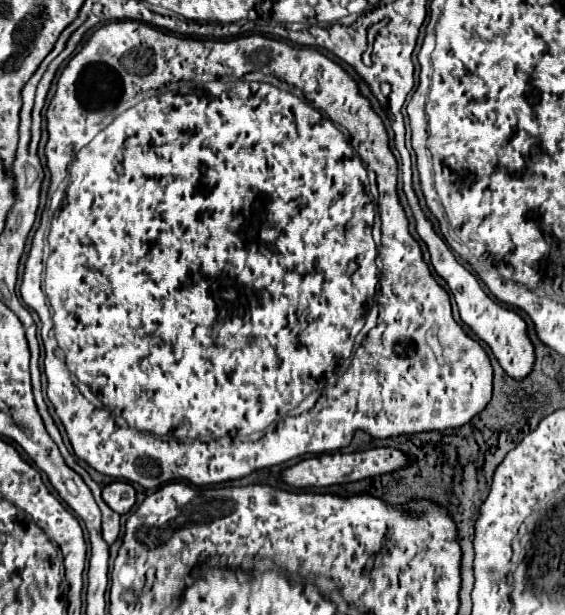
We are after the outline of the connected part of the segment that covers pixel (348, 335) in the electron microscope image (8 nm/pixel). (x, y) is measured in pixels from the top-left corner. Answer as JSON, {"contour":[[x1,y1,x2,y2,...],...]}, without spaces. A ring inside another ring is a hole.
{"contour":[[111,21,111,23,107,23,107,25,105,25,105,27,101,27,101,29,97,29,97,31,95,31,95,33,93,33,93,37,91,37,91,39,89,39,89,41,87,41,87,43,85,43,85,45,83,45,83,47,81,47,81,51,79,51,79,53,77,53,77,55,73,55,73,57,71,57,71,61,69,61,69,63,67,63,67,67,65,67,65,69,63,69,63,73,61,73,61,77,59,77,59,83,57,83,57,93,55,93,55,97,53,97,53,101,51,101,51,105,49,105,49,109,47,109,47,129,49,129,49,141,47,141,47,147,45,147,45,155,47,155,47,167,49,167,49,171,51,171,51,183,50,183,50,188,49,188,49,192,48,192,48,200,49,200,49,199,50,199,50,195,51,195,51,193,52,193,52,192,53,192,53,191,55,191,55,189,56,189,56,188,57,188,57,187,58,187,58,185,59,185,59,184,60,184,60,183,61,183,61,179,65,179,65,175,67,175,67,167,69,167,69,163,71,163,71,159,73,159,73,155,75,155,75,153,77,153,77,151,79,151,79,149,81,149,81,147,83,147,83,145,85,145,85,147,83,147,83,149,81,149,81,151,79,151,79,153,77,153,77,159,75,159,75,161,73,161,73,165,71,165,71,179,69,179,69,187,67,187,67,193,65,193,65,199,63,199,63,203,61,203,61,207,59,207,59,209,57,209,57,213,55,213,55,217,53,217,53,216,52,216,52,213,51,213,51,212,46,212,46,211,44,211,44,212,43,212,43,213,42,213,42,215,41,215,41,220,40,220,40,224,39,224,39,227,38,227,38,229,37,229,37,231,36,231,36,233,35,233,35,239,33,239,33,247,31,247,31,251,29,251,29,257,27,257,27,263,25,263,25,273,23,273,23,283,21,283,21,297,23,297,23,301,25,301,25,305,29,305,29,307,31,307,31,309,33,309,33,311,37,311,37,315,39,315,39,319,41,319,41,323,43,323,43,329,41,329,41,335,43,335,43,345,45,345,45,373,47,373,47,383,49,383,49,385,47,385,47,395,49,395,49,401,51,401,51,403,53,403,53,407,55,407,55,413,57,413,57,415,59,415,59,419,61,419,61,423,63,423,63,427,65,427,65,431,67,431,67,435,69,435,69,439,71,439,71,445,73,445,73,451,75,451,75,455,77,455,77,457,79,457,79,459,83,459,83,461,85,461,85,463,89,463,89,465,91,465,91,467,93,467,93,469,95,469,95,471,99,471,99,473,103,473,103,475,109,475,109,477,115,477,115,479,127,479,127,481,129,481,129,483,139,483,139,485,141,485,141,487,145,487,145,489,155,489,155,487,161,487,161,485,165,485,165,483,171,483,171,481,189,481,189,483,191,483,191,485,197,485,197,487,201,487,201,485,215,485,215,483,223,483,223,481,233,481,233,479,241,479,241,477,245,477,245,475,249,475,249,473,253,473,253,471,257,471,257,469,263,469,263,467,273,467,273,465,279,465,279,463,285,463,285,461,289,461,289,459,295,459,295,457,299,457,299,455,307,455,307,453,325,453,325,451,337,451,337,449,343,449,343,447,347,447,347,445,349,445,349,443,351,443,351,439,353,439,353,433,355,433,355,431,359,431,359,429,361,429,361,431,367,431,367,433,369,433,369,435,373,435,373,437,381,437,381,439,385,439,385,437,393,437,393,435,401,435,401,433,421,433,421,431,443,431,443,429,449,429,449,427,461,427,461,425,465,425,465,423,469,423,469,421,471,421,471,419,473,419,473,417,475,417,475,415,477,415,477,413,481,413,481,409,485,409,485,405,487,405,487,403,489,403,489,399,491,399,491,391,493,391,493,385,491,385,491,383,493,383,493,369,491,369,491,363,489,363,489,357,487,357,487,353,485,353,485,349,483,349,483,347,481,347,481,345,479,345,479,343,477,343,477,341,475,341,475,339,471,339,471,337,467,337,467,333,465,333,465,331,463,331,463,329,461,329,461,325,459,325,459,323,455,323,455,319,453,319,453,313,451,313,451,303,449,303,449,295,447,295,447,291,445,291,445,289,443,289,443,287,439,287,439,285,437,285,437,281,435,281,435,279,433,279,433,275,431,275,431,271,429,271,429,267,427,267,427,263,425,263,425,261,423,261,423,255,421,255,421,247,419,247,419,243,417,243,417,241,415,241,415,239,413,239,413,237,411,237,411,235,409,235,409,227,407,227,407,217,405,217,405,211,403,211,403,207,401,207,401,203,399,203,399,197,397,197,397,191,395,191,395,187,397,187,397,161,395,161,395,157,393,157,393,153,391,153,391,149,389,149,389,137,387,137,387,131,385,131,385,127,383,127,383,121,381,121,381,119,379,119,379,117,377,117,377,115,375,115,375,111,373,111,373,109,371,109,371,103,369,103,369,101,367,101,367,99,365,99,365,97,363,97,363,95,361,95,361,93,359,93,359,89,357,89,357,83,355,83,355,81,353,81,353,79,351,79,351,77,349,77,349,75,347,75,347,73,345,73,345,71,343,71,343,69,341,69,341,67,339,67,339,65,337,65,337,63,335,63,335,61,331,61,331,59,327,59,327,56,326,56,326,55,324,55,324,54,323,54,323,53,322,53,322,52,321,52,321,51,320,51,320,50,318,50,318,49,316,49,316,48,314,48,314,47,293,47,293,45,287,45,287,43,285,43,285,41,279,41,279,39,271,39,271,37,263,37,263,35,245,35,245,37,237,37,237,39,227,39,227,41,221,41,221,39,189,39,189,37,175,37,175,35,169,35,169,33,163,33,163,31,157,31,157,29,153,29,153,27,149,27,149,25,143,25,143,23,139,23,139,21],[253,71,261,71,261,73,265,73,265,75,275,75,275,77,277,77,277,79,279,79,279,81,283,81,283,83,289,83,289,85,295,85,295,87,297,87,297,89,301,89,301,91,303,91,303,97,305,97,305,99,303,99,303,97,297,97,297,95,291,95,291,93,289,93,289,91,283,91,283,89,279,89,279,87,273,87,273,85,267,85,267,83,243,83,243,81,237,81,237,83,223,83,223,81,213,81,213,83,197,83,197,81,193,81,193,87,187,87,187,89,173,89,173,91,165,91,165,93,161,93,161,95,155,95,155,97,147,97,147,99,143,99,143,101,141,101,141,103,137,103,137,105,135,105,135,107,131,107,131,109,127,109,127,111,125,111,125,113,121,113,121,115,117,115,117,117,115,117,115,115,113,115,113,113,119,113,119,111,123,111,123,107,121,107,121,103,127,103,127,101,129,101,129,99,131,99,131,97,135,97,135,95,137,95,137,93,143,93,143,91,149,91,149,89,163,89,163,87,167,87,167,85,169,85,169,83,177,83,177,81,191,81,191,79,193,79,193,77,195,77,195,75,201,75,201,73,209,73,209,75,213,75,213,77,217,77,217,79,223,79,223,77,235,77,235,79,239,79,239,77,243,77,243,75,247,75,247,73,253,73],[335,123,337,123,337,125,341,125,341,127,345,127,345,129,347,129,347,131,349,131,349,135,351,135,351,145,353,145,353,147,351,147,351,145,349,145,349,139,347,139,347,135,345,135,345,133,341,133,341,131,339,131,339,127,337,127,337,125,335,125],[363,163,365,163,365,165,367,165,367,169,369,169,369,171,375,171,375,175,377,175,377,187,379,187,379,203,383,203,383,211,379,211,379,219,381,219,381,247,379,247,379,259,381,259,381,275,379,275,379,269,377,269,377,265,375,265,375,257,377,257,377,245,375,245,375,241,373,241,373,237,371,237,371,223,373,223,373,217,375,217,375,203,373,203,373,197,371,197,371,195,369,195,369,179,367,179,367,169,365,169,365,165,363,165],[48,234,49,234,49,245,51,245,51,255,49,255,49,259,47,259,47,271,45,271,45,268,44,268,44,263,43,263,43,246,44,246,44,245,43,245,43,243,44,243,44,240,45,240,45,239,46,239,46,236,47,236,47,235,48,235],[93,235,95,235,95,259,93,259,93,255,91,255,91,271,87,271,87,257,89,257,89,255,87,255,87,249,89,249,89,247,91,247,91,245,89,245,89,241,91,241,91,237,93,237],[377,283,379,283,379,317,378,317,378,305,377,305,377,302,376,302,376,300,374,300,374,304,373,304,373,305,372,305,372,307,371,307,371,311,369,311,369,312,368,312,368,313,367,313,367,309,369,309,369,303,371,303,371,299,373,299,373,295,375,295,375,289,377,289],[433,325,437,325,437,327,439,327,439,333,437,333,437,337,439,337,439,343,441,343,441,347,443,347,443,359,445,359,445,363,443,363,443,365,439,365,439,363,437,363,437,361,435,361,435,355,433,355,433,351,427,351,427,341,425,341,425,333,427,333,427,331,429,331,429,329,431,329,431,327,433,327],[411,355,427,355,427,361,423,361,423,363,421,363,421,361,419,361,419,359,417,359,417,357,413,357,413,359,411,359],[341,361,343,361,343,363,342,363,342,364,341,364,341,367,340,367,340,373,341,373,341,375,339,375,339,377,337,377,337,381,335,381,335,383,333,383,333,385,327,385,327,379,329,379,329,377,331,377,331,375,333,375,333,373,335,373,335,371,337,371,337,365,339,365,339,363,341,363],[75,379,77,379,77,381,79,381,79,383,85,383,85,385,89,385,89,387,91,387,91,391,93,391,93,393,95,393,95,395,97,395,97,399,99,399,99,401,101,401,101,405,103,405,103,407,101,407,101,405,95,405,95,403,91,403,91,401,89,401,89,399,85,399,85,397,83,397,83,393,81,393,81,391,79,391,79,387,77,387,77,381,75,381],[325,385,327,385,327,391,325,391,325,393,323,393,323,395,321,395,321,397,319,397,319,395,320,395,320,393,319,393,319,392,316,392,316,391,317,391,317,389,323,389,323,387,325,387]]}

